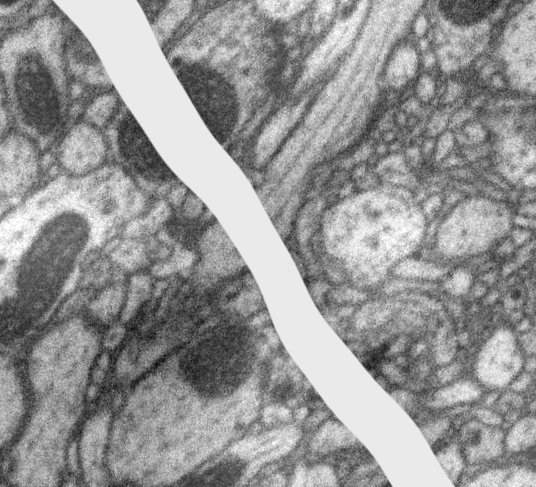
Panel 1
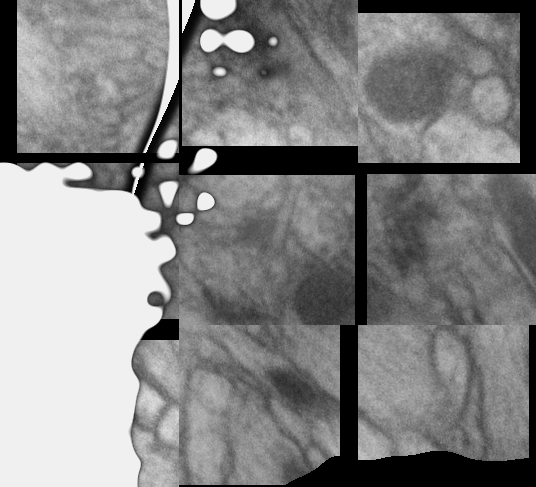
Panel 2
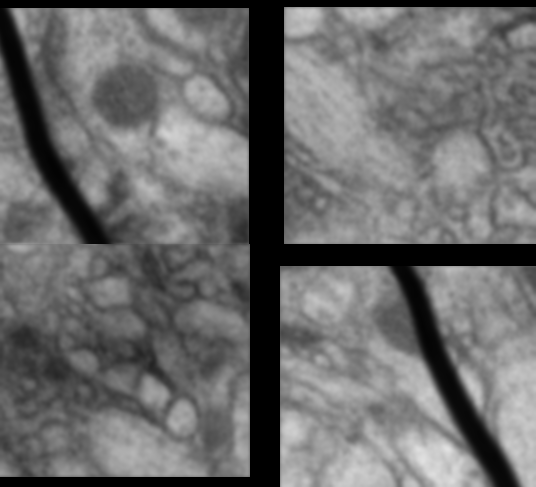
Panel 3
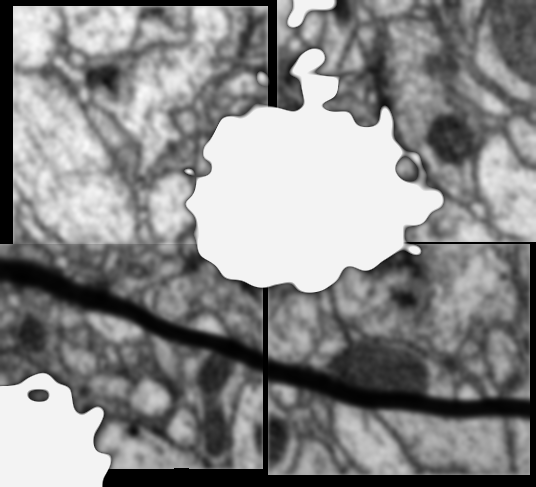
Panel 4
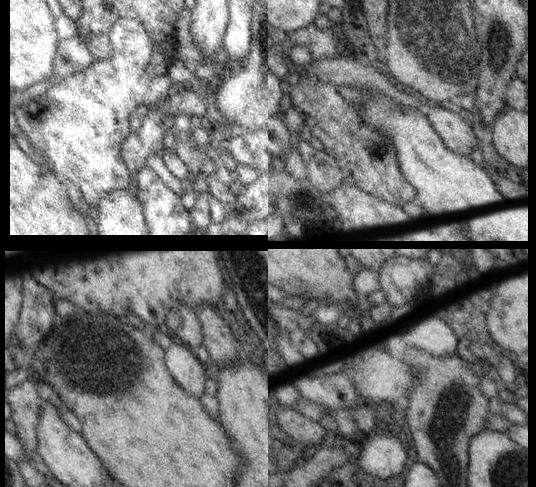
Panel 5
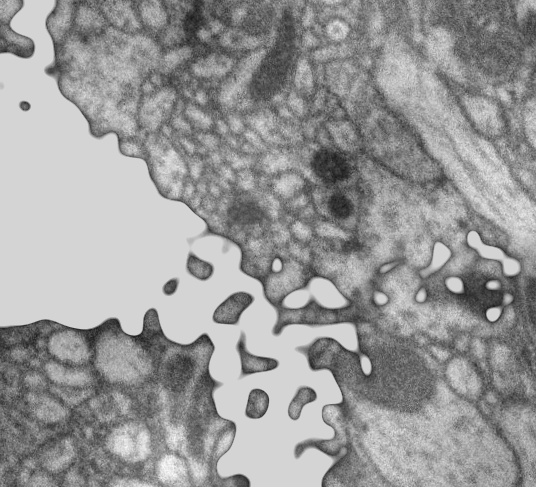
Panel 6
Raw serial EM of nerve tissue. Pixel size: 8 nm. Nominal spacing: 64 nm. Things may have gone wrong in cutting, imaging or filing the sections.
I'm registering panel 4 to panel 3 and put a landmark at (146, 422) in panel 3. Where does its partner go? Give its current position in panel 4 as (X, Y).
(145, 431)

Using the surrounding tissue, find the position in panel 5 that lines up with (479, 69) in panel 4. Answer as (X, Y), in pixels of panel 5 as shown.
(394, 69)

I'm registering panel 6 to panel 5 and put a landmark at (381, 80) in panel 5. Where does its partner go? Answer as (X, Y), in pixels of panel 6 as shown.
(414, 60)

